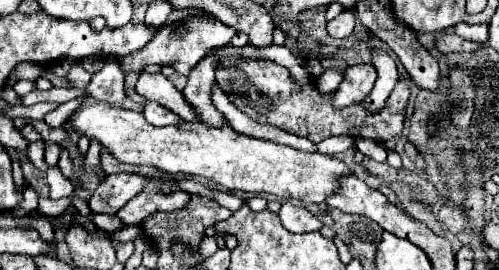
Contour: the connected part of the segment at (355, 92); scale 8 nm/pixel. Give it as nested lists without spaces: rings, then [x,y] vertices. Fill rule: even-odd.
[[[373,64],[347,66],[345,78],[335,94],[337,106],[349,106],[351,102],[361,102],[373,88],[377,80],[377,70]]]

